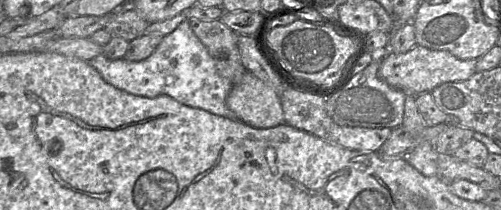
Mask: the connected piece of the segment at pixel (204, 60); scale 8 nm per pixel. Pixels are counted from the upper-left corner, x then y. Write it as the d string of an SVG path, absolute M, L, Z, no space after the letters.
M189 20L181 22L173 32L165 35L152 54L144 60L128 61L125 58L111 60L100 54L88 62L107 83L130 94L149 98L168 95L184 105L200 108L230 120L238 120L226 103L232 83L218 73L214 59L191 29Z

